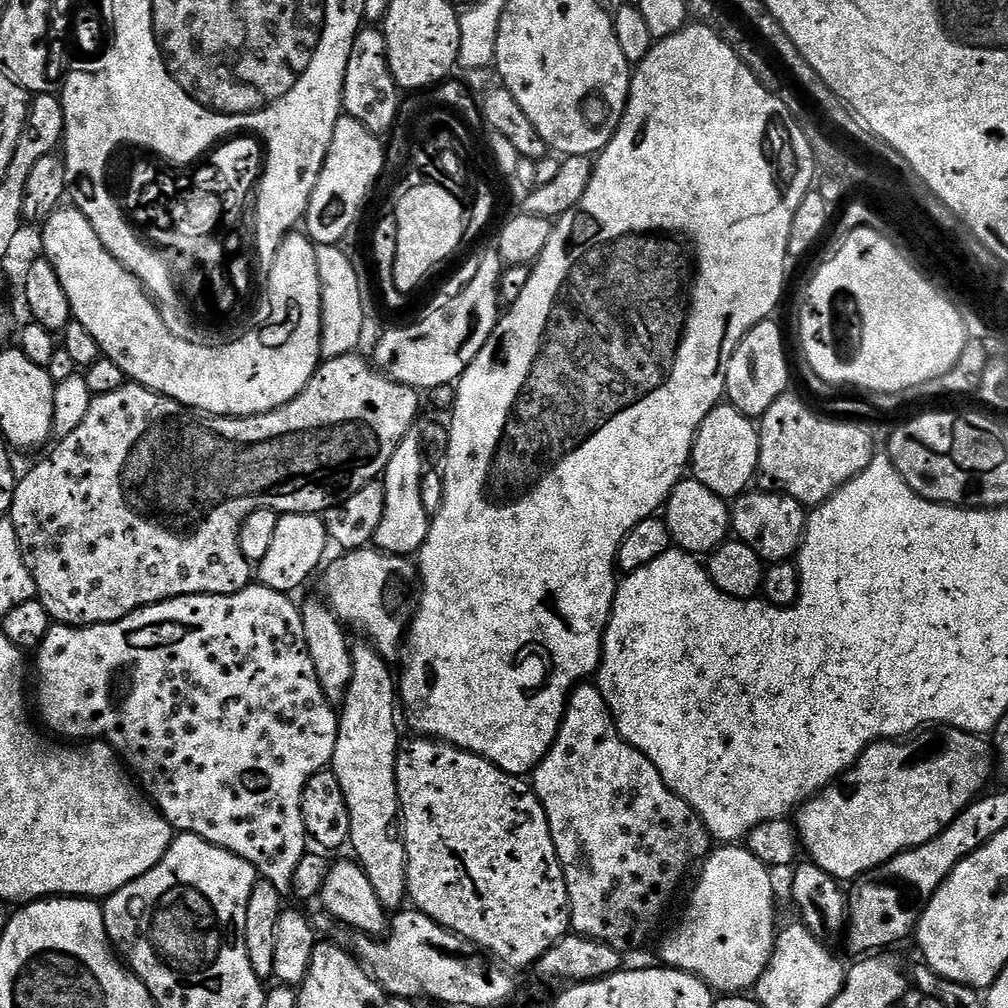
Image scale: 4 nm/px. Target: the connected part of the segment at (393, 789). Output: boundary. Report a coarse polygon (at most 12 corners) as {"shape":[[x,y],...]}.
{"shape":[[352,644],[330,770],[378,902],[408,894],[398,680]]}

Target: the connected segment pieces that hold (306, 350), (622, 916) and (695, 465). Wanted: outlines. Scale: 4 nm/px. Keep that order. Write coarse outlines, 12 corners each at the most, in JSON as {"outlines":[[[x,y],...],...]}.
{"outlines":[[[75,206],[44,221],[73,321],[133,384],[210,416],[286,406],[322,363],[317,245],[293,230],[255,330],[168,329]],[[572,689],[531,773],[571,931],[651,938],[714,841]],[[721,402],[696,432],[691,475],[714,494],[749,491],[753,417]]]}

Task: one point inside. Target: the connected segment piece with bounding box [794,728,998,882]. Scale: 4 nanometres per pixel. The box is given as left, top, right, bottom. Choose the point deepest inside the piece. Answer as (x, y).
(888, 802)

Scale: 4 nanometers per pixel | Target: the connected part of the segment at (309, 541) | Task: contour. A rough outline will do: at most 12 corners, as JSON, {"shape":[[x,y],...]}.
{"shape":[[283,513],[255,579],[296,591],[325,563],[319,515]]}

